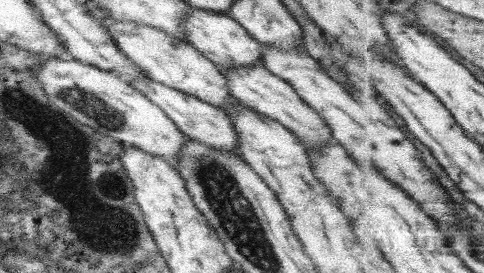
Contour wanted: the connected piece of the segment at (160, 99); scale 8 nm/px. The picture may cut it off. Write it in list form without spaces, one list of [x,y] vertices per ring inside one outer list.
[[[148,77],[134,78],[130,84],[148,97],[154,105],[158,105],[174,121],[174,125],[180,129],[184,136],[204,142],[204,144],[212,146],[216,150],[224,150],[224,152],[239,151],[238,135],[236,135],[234,125],[232,125],[232,121],[230,121],[230,117],[228,117],[224,109],[210,105],[208,102],[192,96],[192,94],[162,85],[160,82]]]

